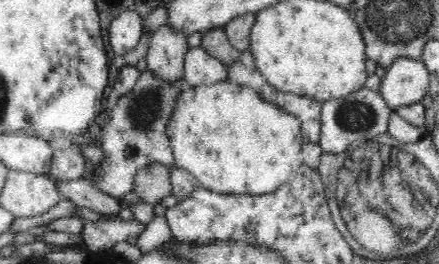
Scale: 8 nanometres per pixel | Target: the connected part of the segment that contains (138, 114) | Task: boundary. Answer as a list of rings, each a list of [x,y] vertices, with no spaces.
[[[151,71],[141,72],[129,94],[115,95],[109,112],[110,117],[102,124],[101,148],[104,159],[96,170],[92,186],[116,199],[122,200],[127,192],[134,190],[134,175],[149,163],[173,167],[173,151],[166,135],[166,126],[175,108],[176,97],[186,85],[176,82],[165,86]]]

